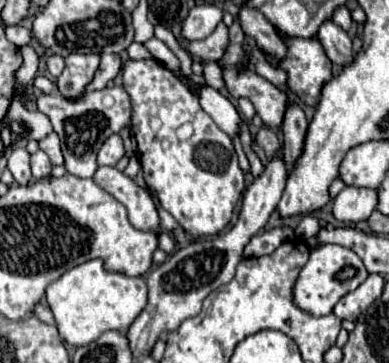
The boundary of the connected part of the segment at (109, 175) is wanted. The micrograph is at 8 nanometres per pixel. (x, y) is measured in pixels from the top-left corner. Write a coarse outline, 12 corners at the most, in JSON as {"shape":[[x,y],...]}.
{"shape":[[99,166],[93,176],[125,204],[137,230],[161,234],[151,196],[117,168]]}

